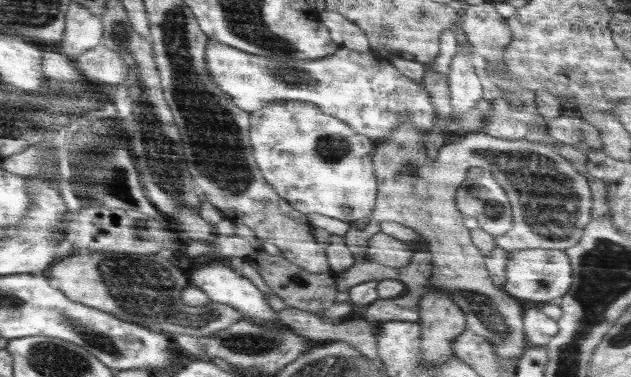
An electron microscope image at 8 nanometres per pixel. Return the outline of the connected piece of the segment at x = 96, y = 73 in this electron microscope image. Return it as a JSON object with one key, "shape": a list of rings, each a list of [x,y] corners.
{"shape":[[[100,43],[75,58],[74,63],[88,80],[88,84],[100,82],[118,86],[128,76],[128,66],[119,54]]]}

